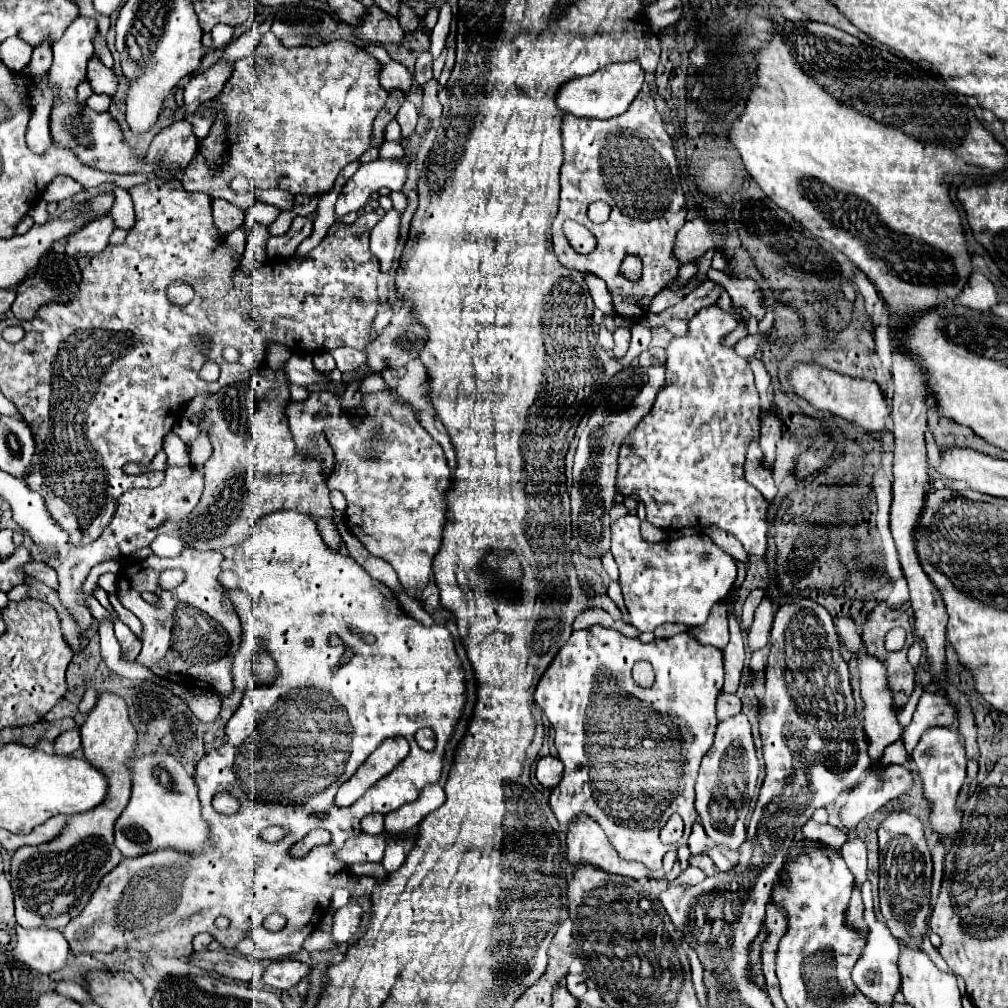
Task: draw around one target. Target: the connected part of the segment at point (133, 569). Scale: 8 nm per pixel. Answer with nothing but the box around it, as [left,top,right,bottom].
[118,548,242,696]

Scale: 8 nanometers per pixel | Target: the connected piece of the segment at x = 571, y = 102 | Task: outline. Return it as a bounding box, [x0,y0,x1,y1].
[556,60,644,118]

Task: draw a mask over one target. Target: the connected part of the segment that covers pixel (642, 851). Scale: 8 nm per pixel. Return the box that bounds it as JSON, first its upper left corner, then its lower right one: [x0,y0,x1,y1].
[534,624,722,870]

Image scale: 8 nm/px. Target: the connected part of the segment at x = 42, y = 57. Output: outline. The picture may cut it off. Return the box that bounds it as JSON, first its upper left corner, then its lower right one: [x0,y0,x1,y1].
[28,46,52,76]

